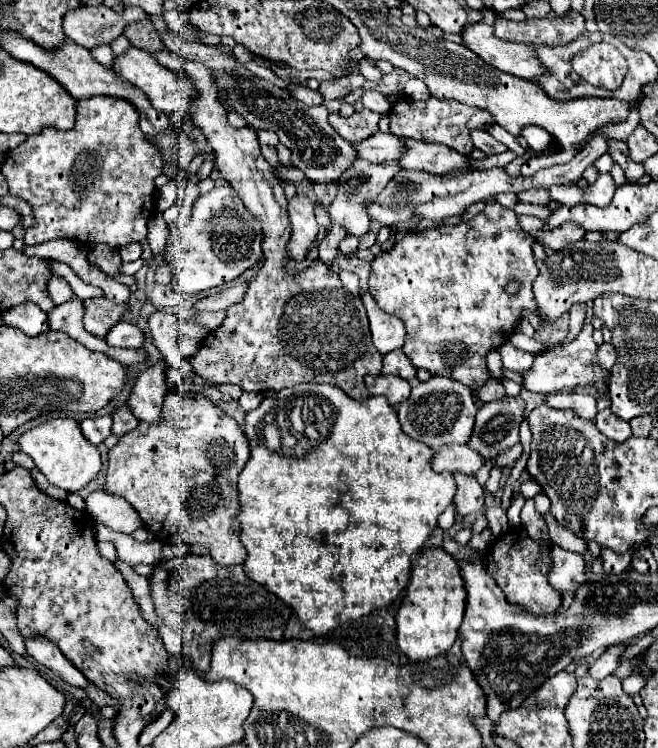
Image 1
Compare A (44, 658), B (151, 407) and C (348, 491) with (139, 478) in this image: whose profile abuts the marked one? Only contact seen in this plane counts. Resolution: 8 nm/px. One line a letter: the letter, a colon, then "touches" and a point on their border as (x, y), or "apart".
A: apart
B: touches (160, 411)
C: touches (237, 495)

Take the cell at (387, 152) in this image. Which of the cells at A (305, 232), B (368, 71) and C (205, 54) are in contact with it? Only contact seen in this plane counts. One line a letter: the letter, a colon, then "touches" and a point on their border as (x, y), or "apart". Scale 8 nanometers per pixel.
A: apart
B: apart
C: touches (355, 151)

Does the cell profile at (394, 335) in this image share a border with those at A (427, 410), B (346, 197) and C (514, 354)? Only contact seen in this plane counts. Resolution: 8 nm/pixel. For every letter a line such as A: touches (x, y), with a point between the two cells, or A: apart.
A: apart
B: apart
C: apart

